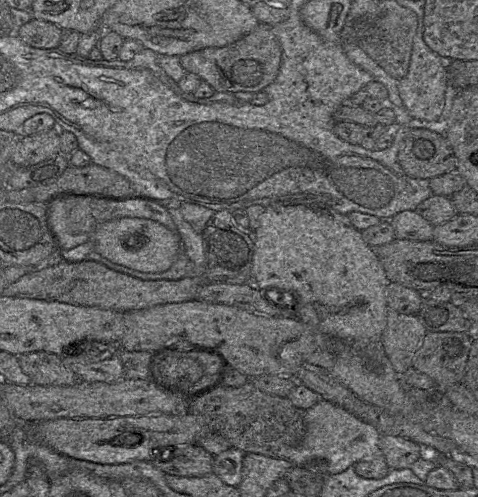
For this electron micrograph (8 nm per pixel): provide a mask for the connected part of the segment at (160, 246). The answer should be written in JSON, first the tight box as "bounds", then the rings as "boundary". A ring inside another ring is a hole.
{"bounds":[89,218,181,273],"boundary":[[[120,218],[101,223],[89,241],[109,261],[145,273],[168,270],[181,251],[181,237],[159,222],[142,218]]]}

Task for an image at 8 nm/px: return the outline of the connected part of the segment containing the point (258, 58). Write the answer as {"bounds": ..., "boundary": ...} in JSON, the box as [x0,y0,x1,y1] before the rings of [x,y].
{"bounds":[179,23,282,93],"boundary":[[[259,23],[253,31],[228,46],[190,52],[179,60],[187,73],[199,76],[215,92],[258,93],[276,79],[282,61],[282,48],[272,26]]]}

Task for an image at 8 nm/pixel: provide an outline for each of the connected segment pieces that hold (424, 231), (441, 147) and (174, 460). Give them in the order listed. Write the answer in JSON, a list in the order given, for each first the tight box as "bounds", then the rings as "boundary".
[{"bounds":[388,211,434,241],"boundary":[[[403,211],[388,220],[397,239],[432,241],[434,226],[414,211]]]},{"bounds":[398,128,457,179],"boundary":[[[414,128],[398,153],[398,163],[414,179],[428,179],[456,172],[457,160],[441,131]]]},{"bounds":[151,444,213,477],"boundary":[[[198,444],[163,447],[151,461],[165,475],[203,477],[213,473],[213,456]]]}]

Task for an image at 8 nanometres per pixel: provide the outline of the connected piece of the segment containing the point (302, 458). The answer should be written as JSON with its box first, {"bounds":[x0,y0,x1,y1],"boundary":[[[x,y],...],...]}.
{"bounds":[287,400,382,476],"boundary":[[[320,400],[305,411],[304,437],[287,461],[294,466],[321,463],[324,476],[340,474],[358,462],[381,454],[381,436],[382,434],[373,425],[331,402]]]}

